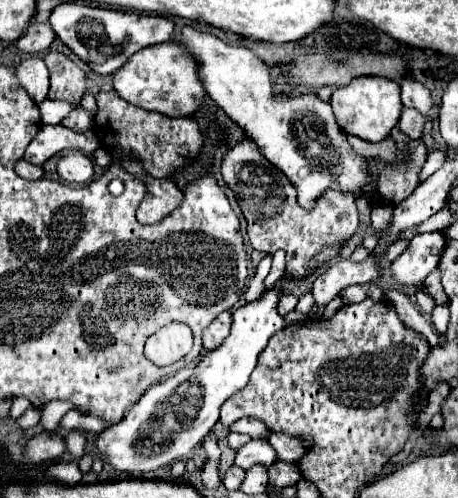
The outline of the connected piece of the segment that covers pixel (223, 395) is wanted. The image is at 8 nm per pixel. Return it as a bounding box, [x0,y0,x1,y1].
[96,289,284,475]

